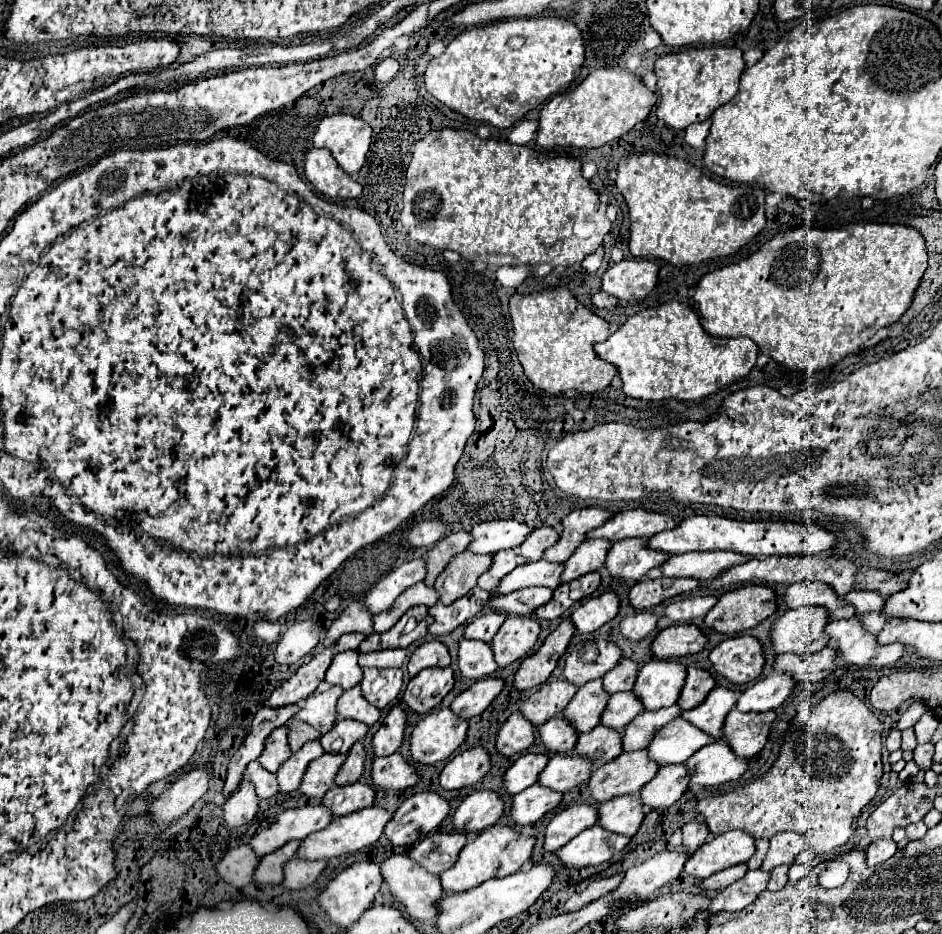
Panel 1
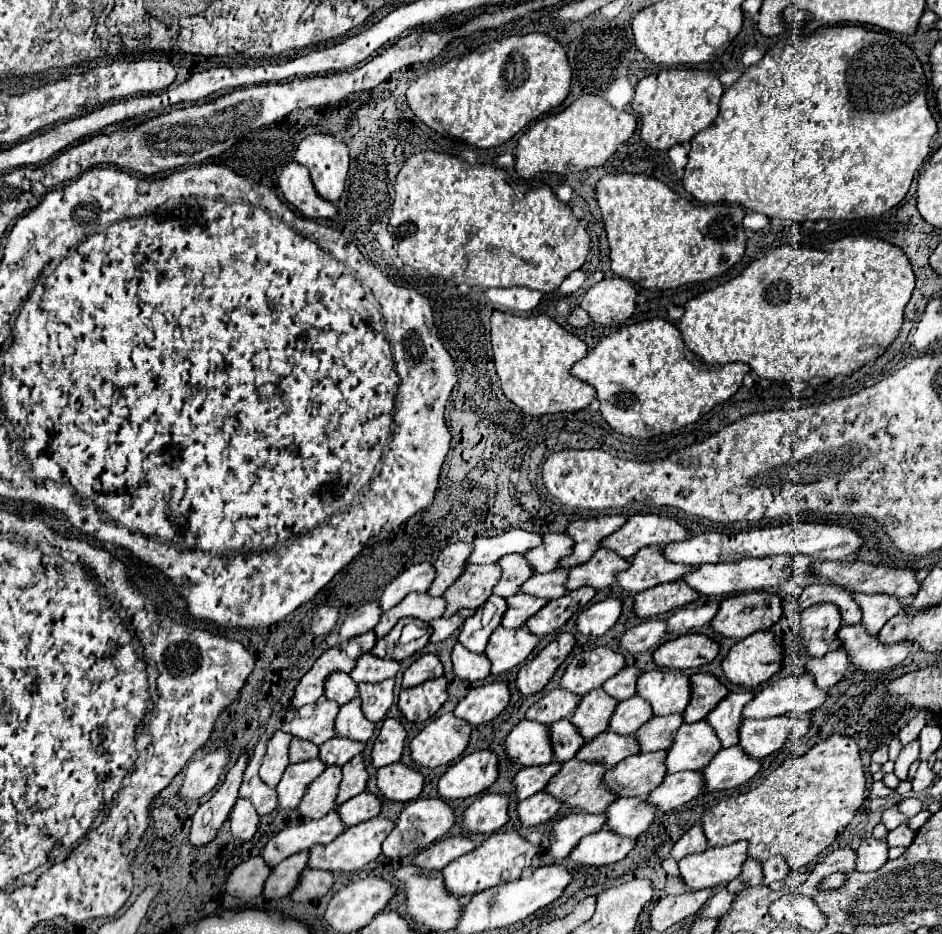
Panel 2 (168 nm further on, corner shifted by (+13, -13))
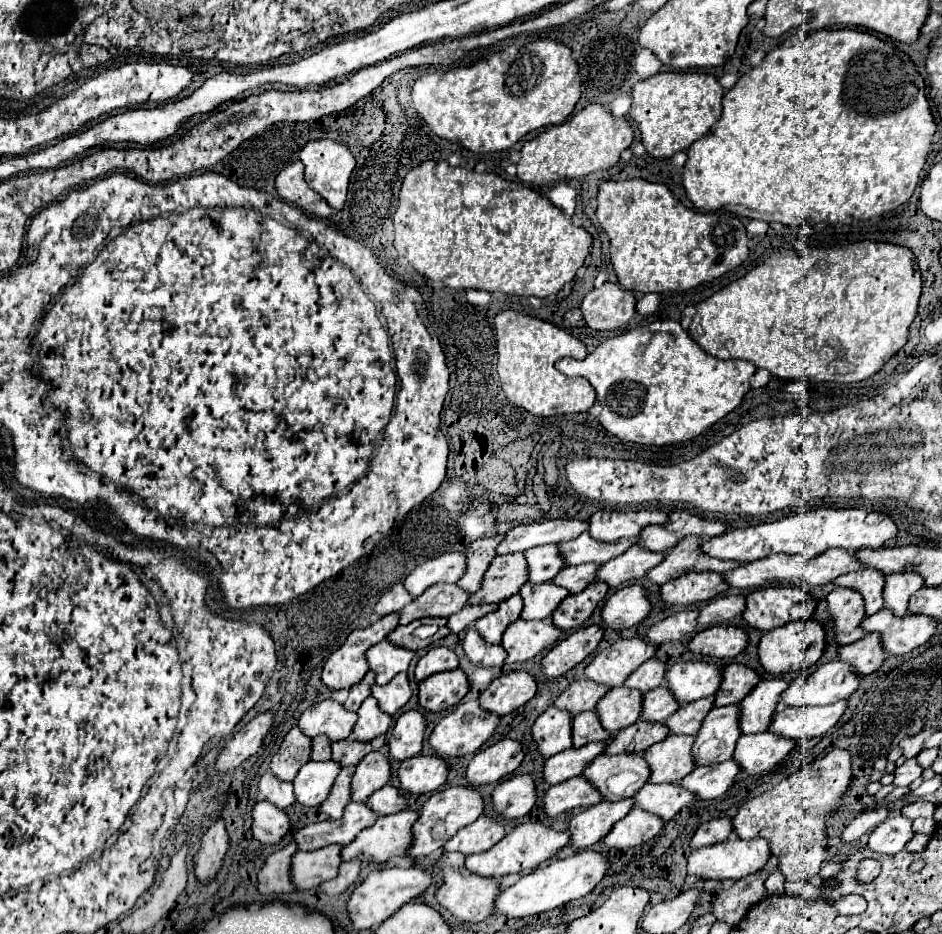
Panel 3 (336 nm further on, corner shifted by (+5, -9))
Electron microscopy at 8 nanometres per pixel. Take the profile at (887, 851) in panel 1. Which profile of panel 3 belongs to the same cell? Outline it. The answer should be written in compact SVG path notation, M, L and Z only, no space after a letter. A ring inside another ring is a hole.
M897 815L897 817L889 817L887 821L883 821L881 825L875 827L875 831L869 835L869 843L867 847L871 851L877 853L887 853L893 855L897 851L901 851L905 847L905 843L913 837L913 829L911 829L911 821Z

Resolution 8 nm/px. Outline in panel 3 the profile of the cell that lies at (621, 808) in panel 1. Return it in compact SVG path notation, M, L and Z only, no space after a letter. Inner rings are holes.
M647 783L639 789L639 793L633 795L633 807L641 807L643 811L657 815L663 821L673 819L673 815L681 807L687 807L693 801L695 801L693 793L681 789L679 785L669 785L669 783L661 783L661 785Z

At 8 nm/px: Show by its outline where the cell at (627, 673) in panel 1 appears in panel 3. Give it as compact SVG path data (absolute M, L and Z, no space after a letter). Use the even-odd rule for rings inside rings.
M649 659L643 665L639 665L625 681L625 687L629 689L637 689L641 693L647 693L659 685L663 685L663 677L665 677L665 663L657 661L657 659Z

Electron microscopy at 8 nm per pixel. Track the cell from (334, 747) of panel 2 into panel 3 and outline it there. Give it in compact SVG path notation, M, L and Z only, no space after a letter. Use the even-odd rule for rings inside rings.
M381 735L373 741L367 741L367 743L361 743L361 741L351 739L351 737L343 739L343 741L335 741L331 745L333 761L337 761L341 765L357 765L357 761L361 761L361 757L365 757L371 751L381 749L383 743L385 743L385 735Z

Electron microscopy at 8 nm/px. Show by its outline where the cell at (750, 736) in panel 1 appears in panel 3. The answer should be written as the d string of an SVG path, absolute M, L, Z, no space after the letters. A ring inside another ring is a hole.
M837 701L825 707L787 707L773 715L767 731L793 741L813 739L827 733L839 721L845 707L847 701Z

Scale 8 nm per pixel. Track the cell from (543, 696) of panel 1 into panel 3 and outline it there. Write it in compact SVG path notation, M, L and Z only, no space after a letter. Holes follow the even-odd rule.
M581 679L581 681L575 681L573 685L569 685L567 691L563 691L555 699L553 707L565 709L571 715L579 715L579 713L595 709L597 701L607 693L607 689L609 687L605 687L605 685L597 685L589 679Z

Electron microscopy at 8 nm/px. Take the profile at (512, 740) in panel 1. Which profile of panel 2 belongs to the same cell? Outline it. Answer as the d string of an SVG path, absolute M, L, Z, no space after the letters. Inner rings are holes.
M523 719L507 735L505 747L511 761L525 767L547 765L553 761L553 745L549 737L549 727L539 721Z

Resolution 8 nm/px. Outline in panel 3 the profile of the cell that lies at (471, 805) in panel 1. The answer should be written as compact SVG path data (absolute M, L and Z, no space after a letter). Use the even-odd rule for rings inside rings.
M515 775L503 779L491 793L493 811L499 819L521 819L535 805L535 785L529 775Z

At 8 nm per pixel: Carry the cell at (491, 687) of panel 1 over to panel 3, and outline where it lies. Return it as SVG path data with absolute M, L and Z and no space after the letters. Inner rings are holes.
M511 671L491 681L491 685L479 695L481 709L497 715L507 715L525 705L537 691L535 679L525 671Z

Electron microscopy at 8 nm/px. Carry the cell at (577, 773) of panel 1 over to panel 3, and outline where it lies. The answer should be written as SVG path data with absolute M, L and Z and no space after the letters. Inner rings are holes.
M599 755L581 773L603 797L603 801L621 801L633 797L649 779L647 763L641 755Z

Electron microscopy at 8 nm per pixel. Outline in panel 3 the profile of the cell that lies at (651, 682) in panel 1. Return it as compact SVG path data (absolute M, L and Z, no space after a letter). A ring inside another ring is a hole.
M705 661L675 663L667 669L665 681L679 705L683 705L701 697L715 695L721 683L721 671L719 667Z

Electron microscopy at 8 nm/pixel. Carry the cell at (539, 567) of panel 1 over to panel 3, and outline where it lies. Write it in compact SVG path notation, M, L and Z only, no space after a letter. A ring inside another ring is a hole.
M575 565L575 567L563 567L557 577L553 577L555 585L565 587L569 593L581 593L591 581L595 581L593 573L599 565Z

